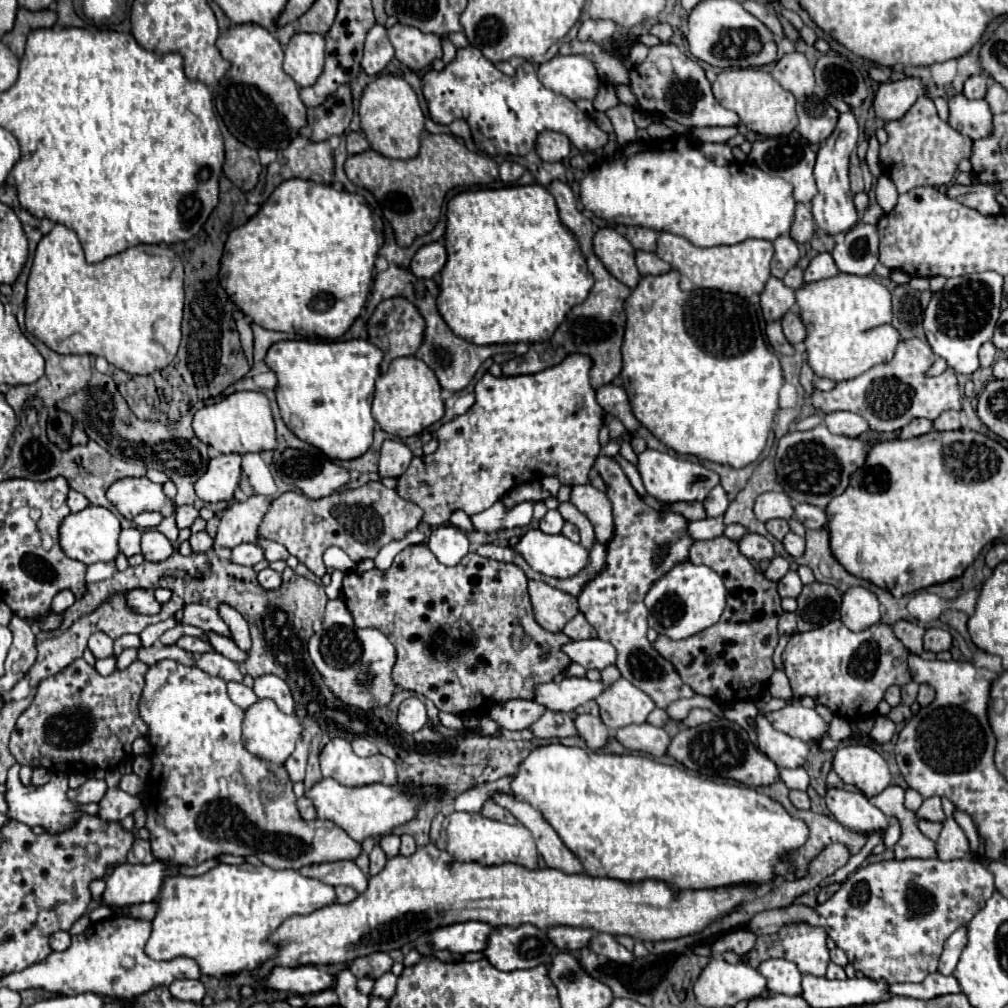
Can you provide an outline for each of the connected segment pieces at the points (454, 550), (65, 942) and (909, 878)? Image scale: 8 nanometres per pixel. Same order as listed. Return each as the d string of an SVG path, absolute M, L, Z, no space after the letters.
M441 525L433 529L427 547L443 565L457 565L469 553L469 539L465 531L453 525Z
M57 931L53 937L49 937L49 945L53 951L65 951L71 945L71 937L67 931Z
M969 857L941 861L941 859L905 859L905 861L879 861L867 867L859 867L841 889L823 905L815 909L805 905L791 905L785 909L773 909L753 915L745 929L751 933L777 933L783 925L795 921L807 921L809 925L825 927L829 937L843 949L851 965L871 979L885 979L887 983L921 983L929 973L937 971L943 945L949 935L967 925L975 913L993 895L993 875L983 863L975 863Z

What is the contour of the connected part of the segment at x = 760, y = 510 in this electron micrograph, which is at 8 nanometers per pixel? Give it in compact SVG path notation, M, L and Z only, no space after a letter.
M783 491L761 493L761 497L757 497L757 501L755 501L753 511L761 523L767 523L769 519L775 519L775 517L791 519L795 513L791 499Z

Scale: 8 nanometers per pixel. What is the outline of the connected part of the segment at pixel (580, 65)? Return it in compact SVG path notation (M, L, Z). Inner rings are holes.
M555 55L553 59L539 65L537 75L547 89L565 95L571 101L591 101L601 87L601 79L593 61L583 55Z

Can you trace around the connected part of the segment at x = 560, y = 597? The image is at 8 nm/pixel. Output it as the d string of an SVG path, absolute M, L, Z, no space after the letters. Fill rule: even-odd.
M529 581L529 595L535 611L535 621L547 631L563 631L577 615L577 599L565 591L553 589L545 581Z

